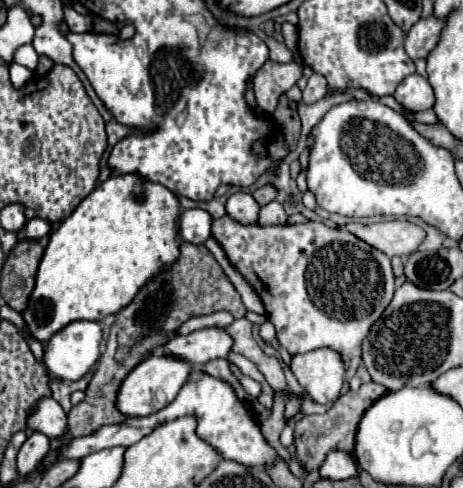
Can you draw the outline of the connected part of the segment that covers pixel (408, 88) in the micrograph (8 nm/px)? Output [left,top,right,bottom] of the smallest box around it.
[394,74,434,112]

